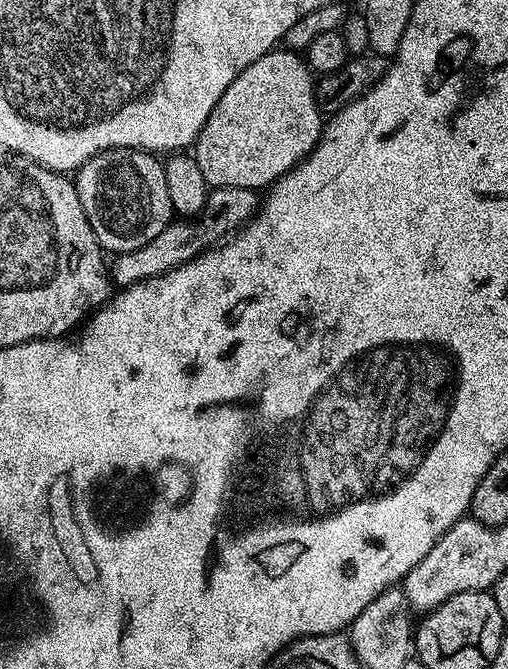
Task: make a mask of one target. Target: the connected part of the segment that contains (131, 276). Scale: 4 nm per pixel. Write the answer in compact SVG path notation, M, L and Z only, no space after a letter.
M226 186L214 188L209 191L206 198L206 206L200 215L192 218L176 218L172 223L150 238L146 246L138 246L138 250L119 253L116 260L110 264L110 280L113 285L120 288L128 288L131 284L142 282L146 278L154 278L190 262L201 252L227 241L229 237L240 231L245 224L252 221L256 215L256 209L260 206L261 197L257 189L239 188L238 186Z

